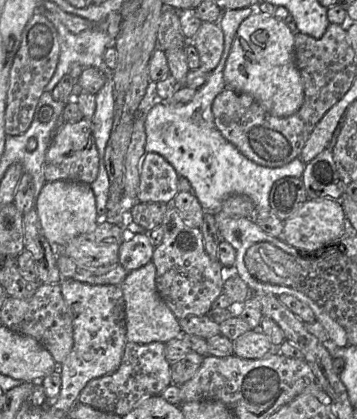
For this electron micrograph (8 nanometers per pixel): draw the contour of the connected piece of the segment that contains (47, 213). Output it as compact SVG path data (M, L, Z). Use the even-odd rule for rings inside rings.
M56 180L46 182L36 199L35 209L46 239L56 249L64 248L74 237L93 231L98 222L96 197L86 183Z

